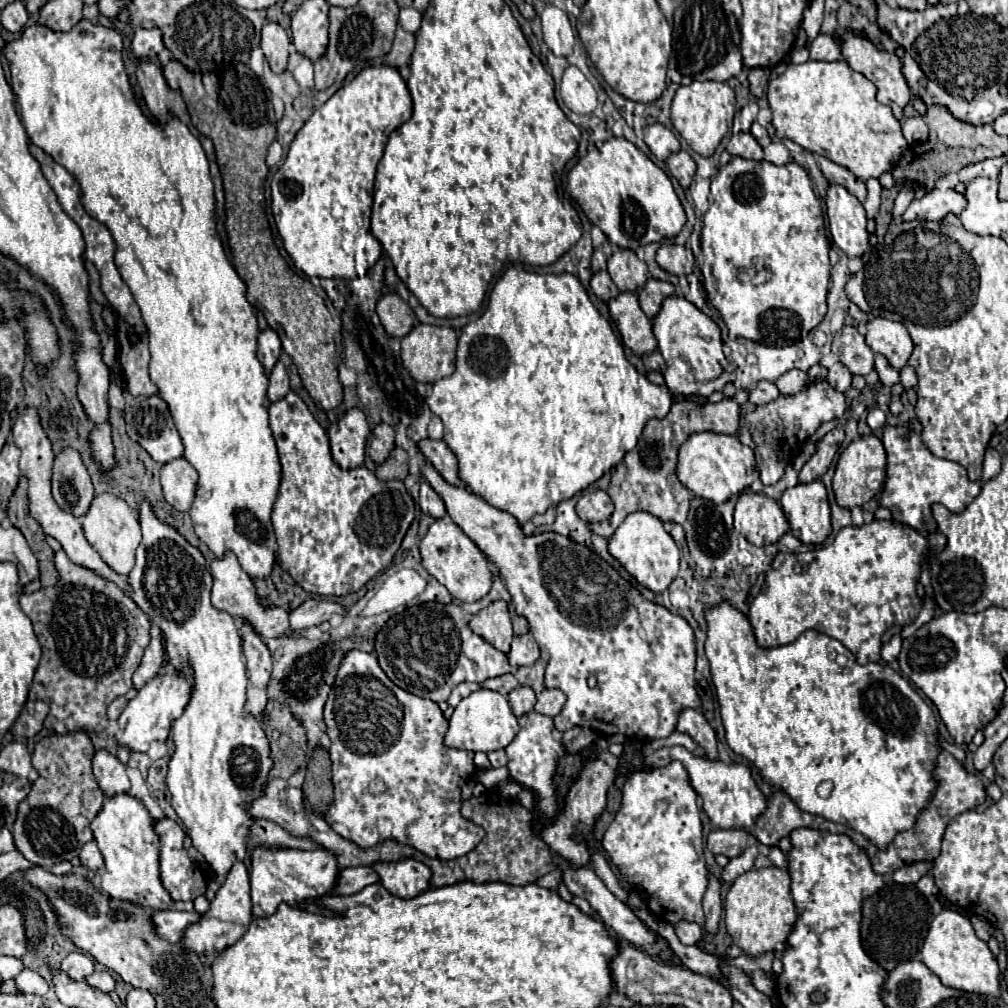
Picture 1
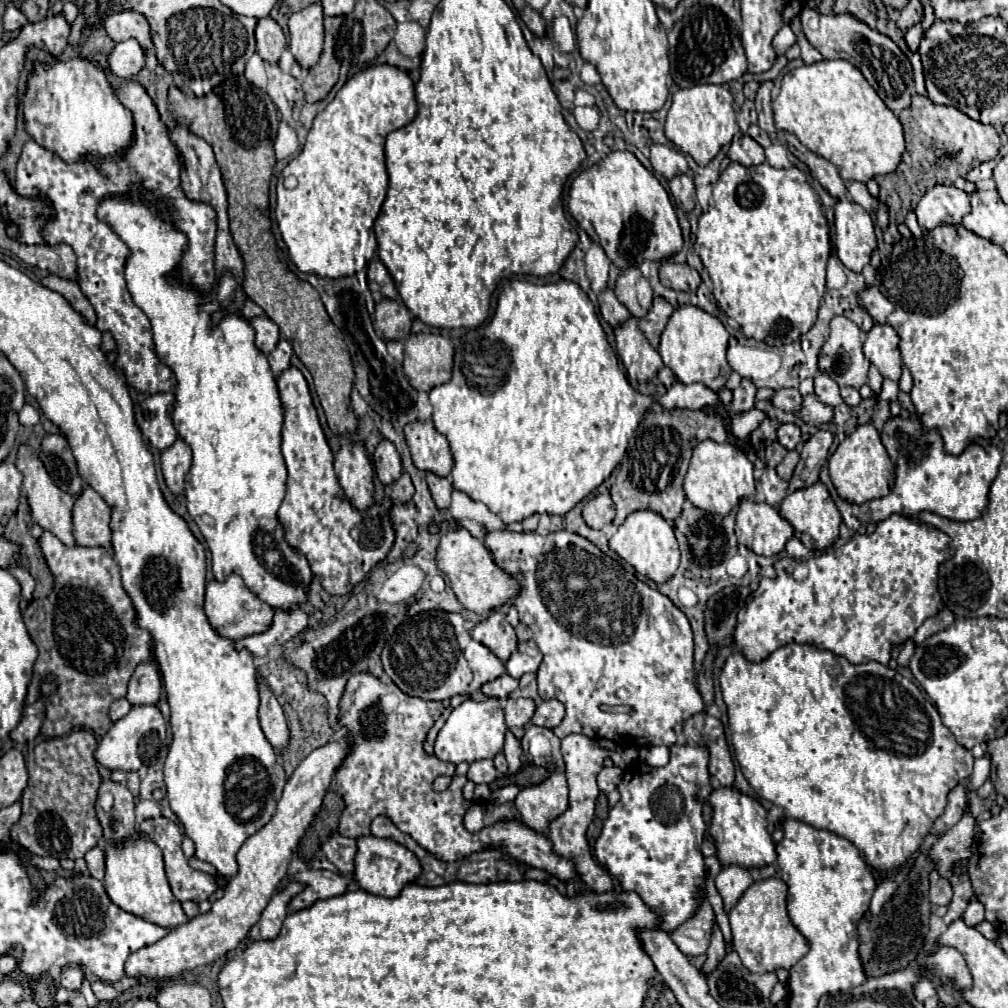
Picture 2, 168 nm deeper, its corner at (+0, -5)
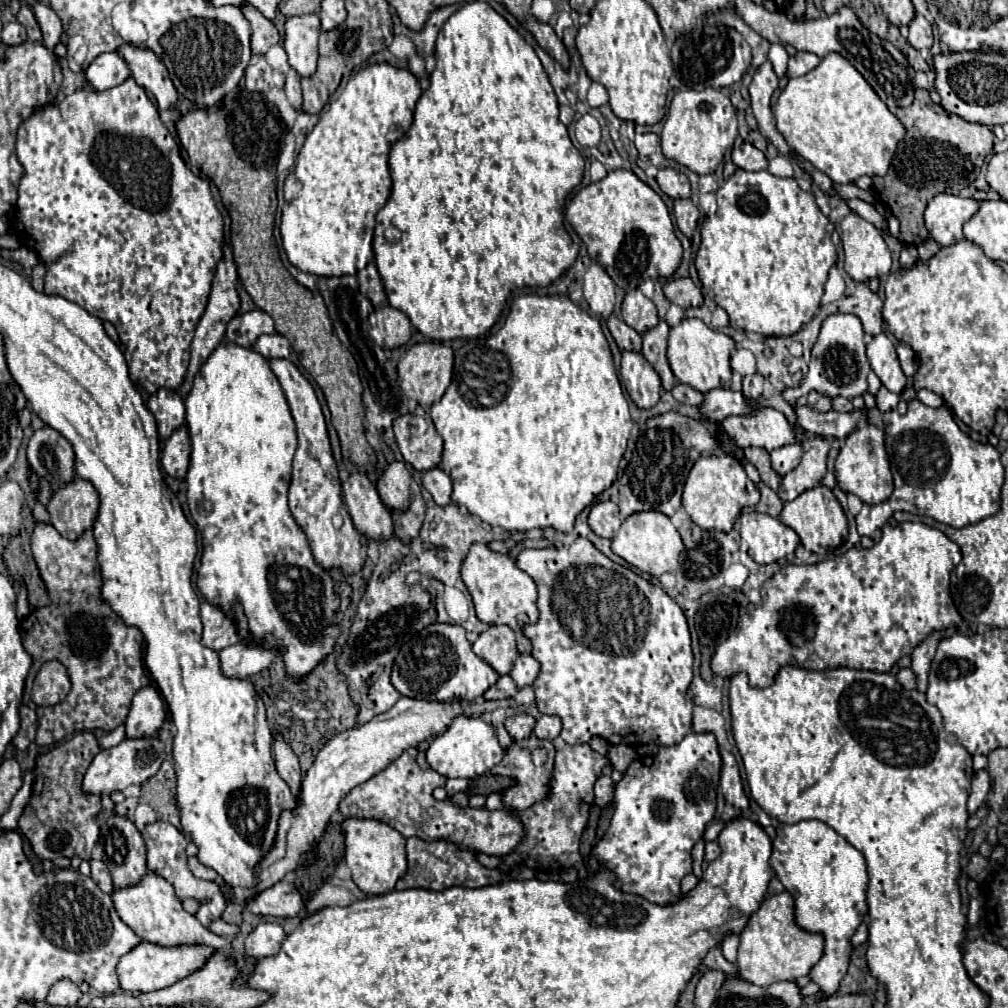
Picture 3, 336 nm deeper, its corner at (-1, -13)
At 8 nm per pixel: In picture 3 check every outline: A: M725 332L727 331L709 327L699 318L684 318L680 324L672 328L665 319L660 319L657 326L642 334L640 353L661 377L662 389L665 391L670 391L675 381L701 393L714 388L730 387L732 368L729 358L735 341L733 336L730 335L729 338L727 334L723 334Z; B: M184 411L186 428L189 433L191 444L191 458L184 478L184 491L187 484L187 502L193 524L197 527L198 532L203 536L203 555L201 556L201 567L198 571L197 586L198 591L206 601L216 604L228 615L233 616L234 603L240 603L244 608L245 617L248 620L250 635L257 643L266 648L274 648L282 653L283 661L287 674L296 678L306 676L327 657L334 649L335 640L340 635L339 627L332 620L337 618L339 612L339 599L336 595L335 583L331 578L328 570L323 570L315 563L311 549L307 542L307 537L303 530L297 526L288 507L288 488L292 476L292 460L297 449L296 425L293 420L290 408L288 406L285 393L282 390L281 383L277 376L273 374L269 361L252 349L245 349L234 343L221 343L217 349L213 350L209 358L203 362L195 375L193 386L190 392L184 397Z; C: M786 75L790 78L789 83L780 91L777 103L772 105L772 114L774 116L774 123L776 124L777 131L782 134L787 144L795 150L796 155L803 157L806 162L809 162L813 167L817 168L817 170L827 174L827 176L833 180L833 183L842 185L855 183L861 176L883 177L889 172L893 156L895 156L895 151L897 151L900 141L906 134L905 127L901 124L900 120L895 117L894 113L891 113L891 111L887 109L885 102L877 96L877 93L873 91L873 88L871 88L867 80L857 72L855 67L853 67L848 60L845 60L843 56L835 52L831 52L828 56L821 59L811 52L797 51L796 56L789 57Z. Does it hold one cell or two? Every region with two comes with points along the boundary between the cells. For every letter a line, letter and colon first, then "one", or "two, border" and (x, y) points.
A: two, border (670, 328), (667, 336), (665, 357), (670, 371), (676, 380)
B: one
C: two, border (822, 59), (803, 75), (790, 78)

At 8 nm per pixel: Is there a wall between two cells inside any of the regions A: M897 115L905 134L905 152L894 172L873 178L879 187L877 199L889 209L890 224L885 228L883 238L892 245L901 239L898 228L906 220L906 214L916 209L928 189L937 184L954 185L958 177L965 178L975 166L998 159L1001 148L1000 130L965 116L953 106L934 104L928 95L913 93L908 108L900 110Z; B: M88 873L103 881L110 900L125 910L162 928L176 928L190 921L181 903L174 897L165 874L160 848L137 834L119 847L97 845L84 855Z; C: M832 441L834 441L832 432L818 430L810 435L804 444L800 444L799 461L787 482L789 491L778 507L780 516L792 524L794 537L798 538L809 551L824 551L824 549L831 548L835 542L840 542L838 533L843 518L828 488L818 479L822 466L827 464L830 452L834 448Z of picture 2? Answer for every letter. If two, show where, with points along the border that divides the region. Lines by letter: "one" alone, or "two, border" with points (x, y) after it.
A: one
B: two, border (104, 846), (104, 863), (103, 880)
C: two, border (819, 481), (803, 487), (788, 492)

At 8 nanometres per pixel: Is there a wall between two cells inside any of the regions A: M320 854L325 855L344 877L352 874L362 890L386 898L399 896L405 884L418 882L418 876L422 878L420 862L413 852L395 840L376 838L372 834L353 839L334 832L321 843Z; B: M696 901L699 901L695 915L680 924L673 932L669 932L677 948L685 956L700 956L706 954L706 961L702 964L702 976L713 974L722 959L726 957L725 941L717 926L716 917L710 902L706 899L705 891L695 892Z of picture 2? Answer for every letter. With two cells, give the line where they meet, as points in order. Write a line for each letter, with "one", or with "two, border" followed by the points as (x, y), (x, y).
A: two, border (355, 839), (356, 848), (353, 858), (353, 874)
B: two, border (716, 925), (711, 931), (710, 941), (705, 953)

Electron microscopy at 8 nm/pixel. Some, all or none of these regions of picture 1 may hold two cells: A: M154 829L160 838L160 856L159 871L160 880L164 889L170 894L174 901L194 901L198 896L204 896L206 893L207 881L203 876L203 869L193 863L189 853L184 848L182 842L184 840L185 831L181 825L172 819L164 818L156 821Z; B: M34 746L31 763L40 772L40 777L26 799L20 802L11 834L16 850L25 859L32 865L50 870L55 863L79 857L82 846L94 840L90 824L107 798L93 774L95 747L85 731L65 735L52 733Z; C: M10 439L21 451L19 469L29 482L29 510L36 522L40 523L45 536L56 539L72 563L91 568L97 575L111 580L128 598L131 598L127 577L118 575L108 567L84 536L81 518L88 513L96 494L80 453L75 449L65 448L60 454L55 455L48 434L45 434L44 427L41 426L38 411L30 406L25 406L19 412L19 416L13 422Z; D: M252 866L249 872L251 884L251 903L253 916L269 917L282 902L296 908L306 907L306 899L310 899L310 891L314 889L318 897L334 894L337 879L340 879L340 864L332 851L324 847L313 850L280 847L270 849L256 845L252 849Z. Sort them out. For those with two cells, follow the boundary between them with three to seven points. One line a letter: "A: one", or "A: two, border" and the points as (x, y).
A: one
B: one
C: two, border (55, 455), (50, 478), (51, 496), (63, 510), (80, 518)
D: one

